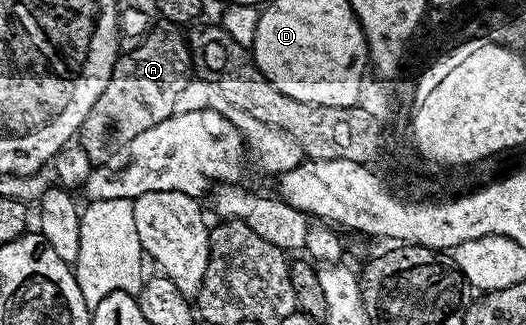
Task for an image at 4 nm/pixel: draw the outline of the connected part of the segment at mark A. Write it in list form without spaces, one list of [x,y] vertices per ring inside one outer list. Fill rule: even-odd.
[[[160,20],[149,36],[117,59],[110,82],[106,82],[106,90],[98,94],[98,102],[90,106],[90,114],[86,114],[82,122],[78,142],[93,165],[115,161],[115,156],[119,152],[121,155],[138,134],[170,118],[178,93],[193,76],[185,33],[169,20]]]

